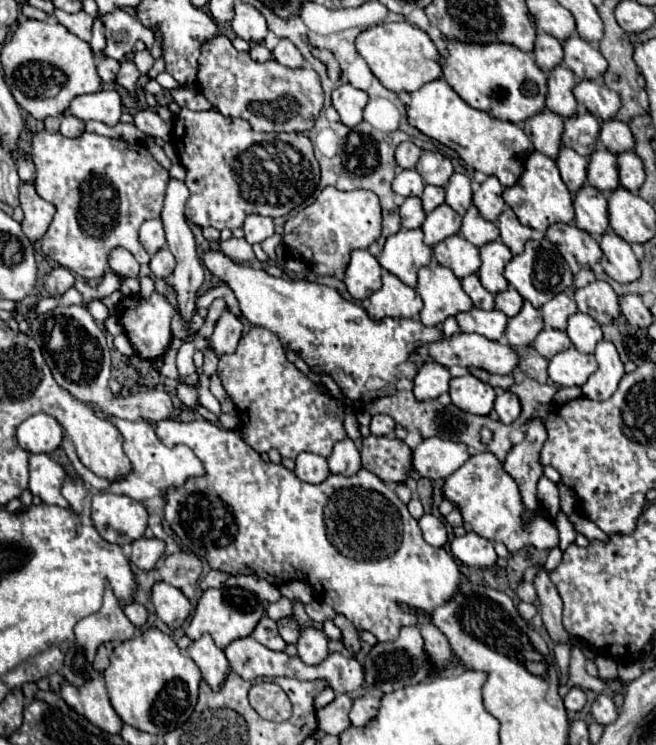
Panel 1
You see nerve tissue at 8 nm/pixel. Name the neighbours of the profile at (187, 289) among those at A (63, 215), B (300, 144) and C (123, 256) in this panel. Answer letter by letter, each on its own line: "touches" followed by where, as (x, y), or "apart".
A: touches (164, 198)
B: touches (186, 200)
C: apart

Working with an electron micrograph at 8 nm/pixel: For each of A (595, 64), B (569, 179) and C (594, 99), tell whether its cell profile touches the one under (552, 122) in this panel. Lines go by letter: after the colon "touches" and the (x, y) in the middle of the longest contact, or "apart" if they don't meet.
A: apart
B: touches (558, 151)
C: apart

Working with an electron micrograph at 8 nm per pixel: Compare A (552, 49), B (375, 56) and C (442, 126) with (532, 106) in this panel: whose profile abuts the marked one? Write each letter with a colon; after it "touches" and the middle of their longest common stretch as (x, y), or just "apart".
A: touches (537, 64)
B: touches (439, 64)
C: touches (474, 107)

